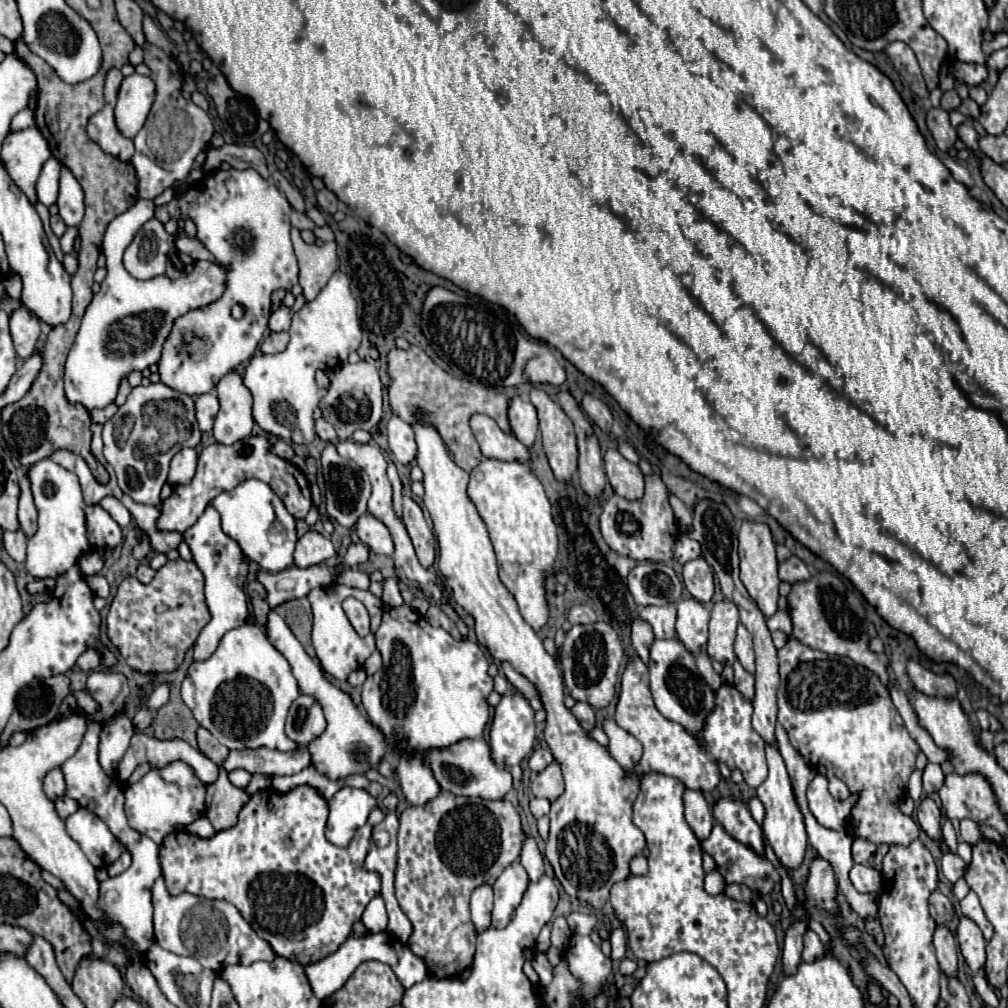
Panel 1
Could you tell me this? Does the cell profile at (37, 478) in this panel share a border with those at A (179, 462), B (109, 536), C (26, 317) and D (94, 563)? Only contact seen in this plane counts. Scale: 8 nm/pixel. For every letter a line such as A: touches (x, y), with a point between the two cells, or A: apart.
A: apart
B: touches (86, 528)
C: apart
D: touches (83, 553)

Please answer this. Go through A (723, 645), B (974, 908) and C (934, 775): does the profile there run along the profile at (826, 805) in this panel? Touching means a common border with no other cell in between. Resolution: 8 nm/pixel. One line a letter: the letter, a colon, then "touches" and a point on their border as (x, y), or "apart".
A: apart
B: apart
C: apart

